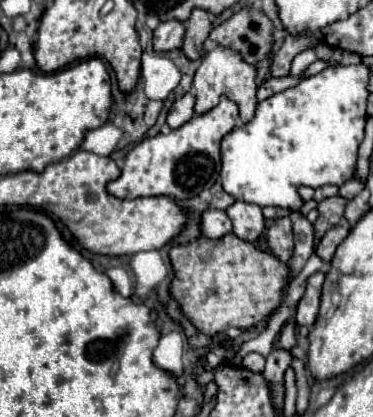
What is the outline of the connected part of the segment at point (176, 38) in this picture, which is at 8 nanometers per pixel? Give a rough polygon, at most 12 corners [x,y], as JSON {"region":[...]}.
{"region":[[168,20],[154,30],[156,52],[180,48],[184,24]]}

